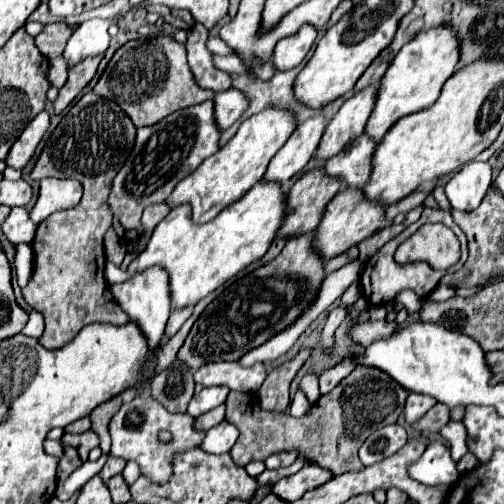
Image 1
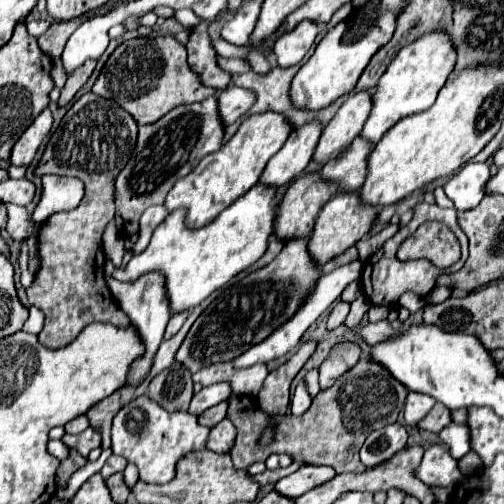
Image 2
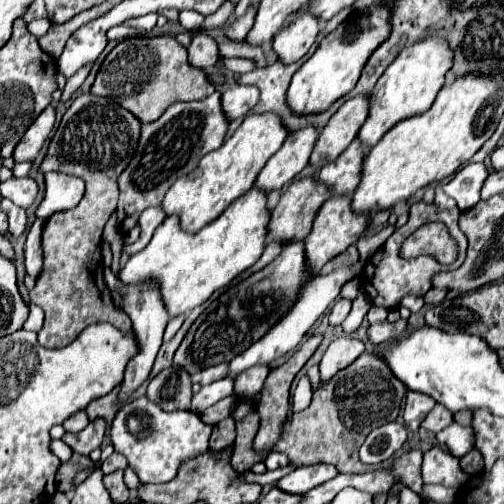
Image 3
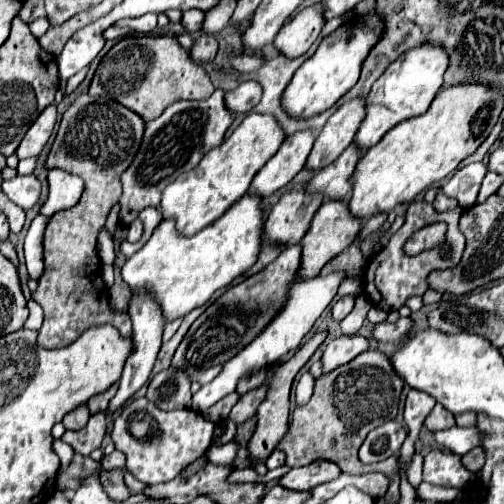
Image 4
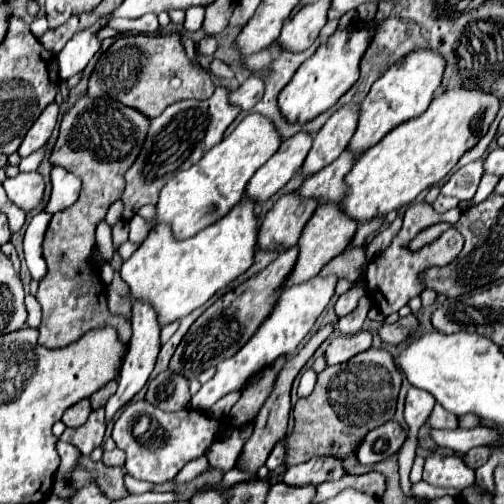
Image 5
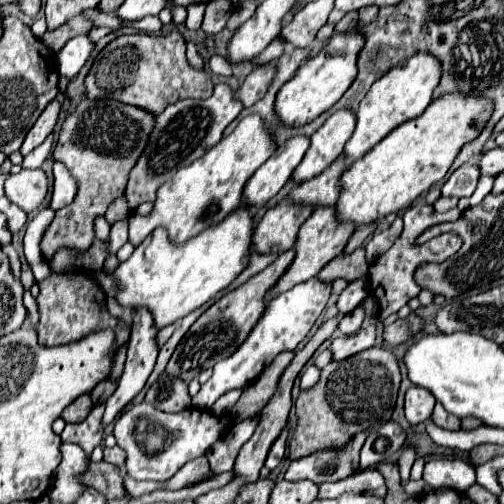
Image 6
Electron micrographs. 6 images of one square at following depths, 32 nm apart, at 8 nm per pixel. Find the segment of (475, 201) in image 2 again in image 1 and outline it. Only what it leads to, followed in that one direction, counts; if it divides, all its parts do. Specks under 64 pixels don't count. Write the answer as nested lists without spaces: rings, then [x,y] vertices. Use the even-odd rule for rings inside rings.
[[[488,162],[464,164],[446,184],[446,194],[454,210],[474,210],[492,184],[492,166]]]

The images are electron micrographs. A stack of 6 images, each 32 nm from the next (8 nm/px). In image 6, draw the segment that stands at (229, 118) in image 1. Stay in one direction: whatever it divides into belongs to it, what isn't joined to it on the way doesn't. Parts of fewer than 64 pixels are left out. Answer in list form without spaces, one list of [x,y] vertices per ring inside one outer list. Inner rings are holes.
[[[268,64],[268,66],[256,66],[252,70],[252,74],[244,80],[244,84],[234,92],[236,100],[242,102],[244,108],[250,108],[254,106],[268,90],[268,84],[272,80],[272,76],[276,74],[276,68],[274,64]]]

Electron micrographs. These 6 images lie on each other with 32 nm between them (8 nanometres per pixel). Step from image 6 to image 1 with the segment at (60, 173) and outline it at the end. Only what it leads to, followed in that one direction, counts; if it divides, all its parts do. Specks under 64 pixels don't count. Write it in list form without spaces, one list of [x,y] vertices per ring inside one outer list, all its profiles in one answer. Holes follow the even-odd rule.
[[[44,178],[40,180],[40,192],[34,208],[30,210],[30,220],[40,224],[50,214],[66,208],[74,208],[82,198],[82,186],[78,180],[58,180],[58,178]]]

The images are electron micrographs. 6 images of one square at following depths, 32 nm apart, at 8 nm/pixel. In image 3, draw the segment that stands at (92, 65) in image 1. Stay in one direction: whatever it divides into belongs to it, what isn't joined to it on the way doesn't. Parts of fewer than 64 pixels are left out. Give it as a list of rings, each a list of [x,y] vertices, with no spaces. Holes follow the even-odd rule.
[[[88,62],[86,66],[82,66],[74,76],[70,76],[68,78],[68,82],[66,82],[66,86],[64,86],[64,90],[62,90],[62,102],[66,102],[66,100],[70,100],[70,96],[82,86],[82,82],[86,80],[86,76],[90,74],[90,70],[92,70],[92,62]]]

